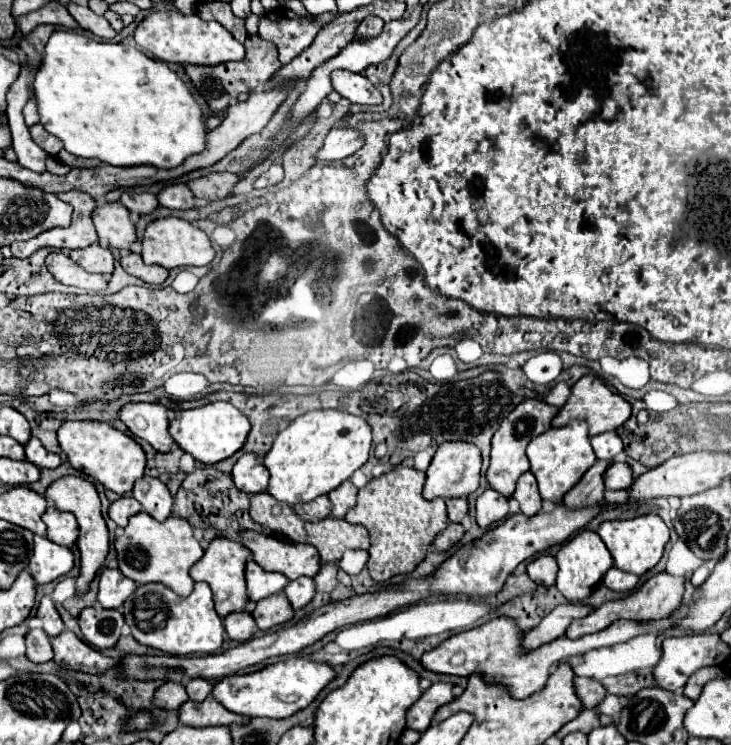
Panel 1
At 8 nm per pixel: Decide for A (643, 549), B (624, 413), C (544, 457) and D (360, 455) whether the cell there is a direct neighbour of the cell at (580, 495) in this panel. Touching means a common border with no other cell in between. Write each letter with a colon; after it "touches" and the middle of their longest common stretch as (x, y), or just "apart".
A: apart
B: apart
C: touches (576, 483)
D: apart

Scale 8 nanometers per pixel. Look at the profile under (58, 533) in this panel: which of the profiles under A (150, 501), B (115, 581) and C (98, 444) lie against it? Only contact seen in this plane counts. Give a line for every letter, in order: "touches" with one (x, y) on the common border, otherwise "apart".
A: apart
B: apart
C: apart

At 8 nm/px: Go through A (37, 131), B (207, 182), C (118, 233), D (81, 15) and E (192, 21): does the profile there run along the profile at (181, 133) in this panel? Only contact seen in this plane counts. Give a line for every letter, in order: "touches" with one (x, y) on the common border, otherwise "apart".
A: touches (52, 134)
B: apart
C: apart
D: touches (98, 37)
E: touches (151, 56)

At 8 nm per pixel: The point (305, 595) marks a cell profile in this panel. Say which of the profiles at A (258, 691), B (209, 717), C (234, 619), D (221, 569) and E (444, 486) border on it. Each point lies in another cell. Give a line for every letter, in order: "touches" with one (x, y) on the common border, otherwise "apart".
A: apart
B: apart
C: apart
D: apart
E: apart

